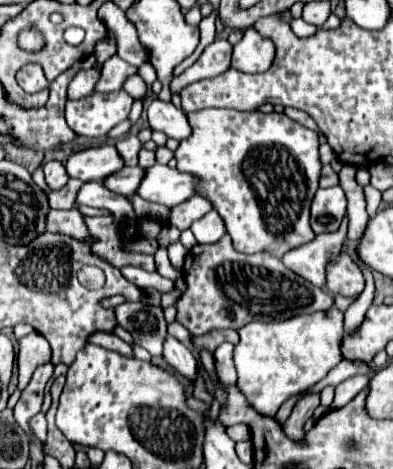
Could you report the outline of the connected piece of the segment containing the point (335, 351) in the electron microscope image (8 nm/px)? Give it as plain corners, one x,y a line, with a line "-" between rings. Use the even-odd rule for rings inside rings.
332,306
324,312
302,314
282,322
250,322
236,330
240,334
240,342
234,348
238,388
256,412
274,418
288,398
312,388
342,360
342,318
344,314

